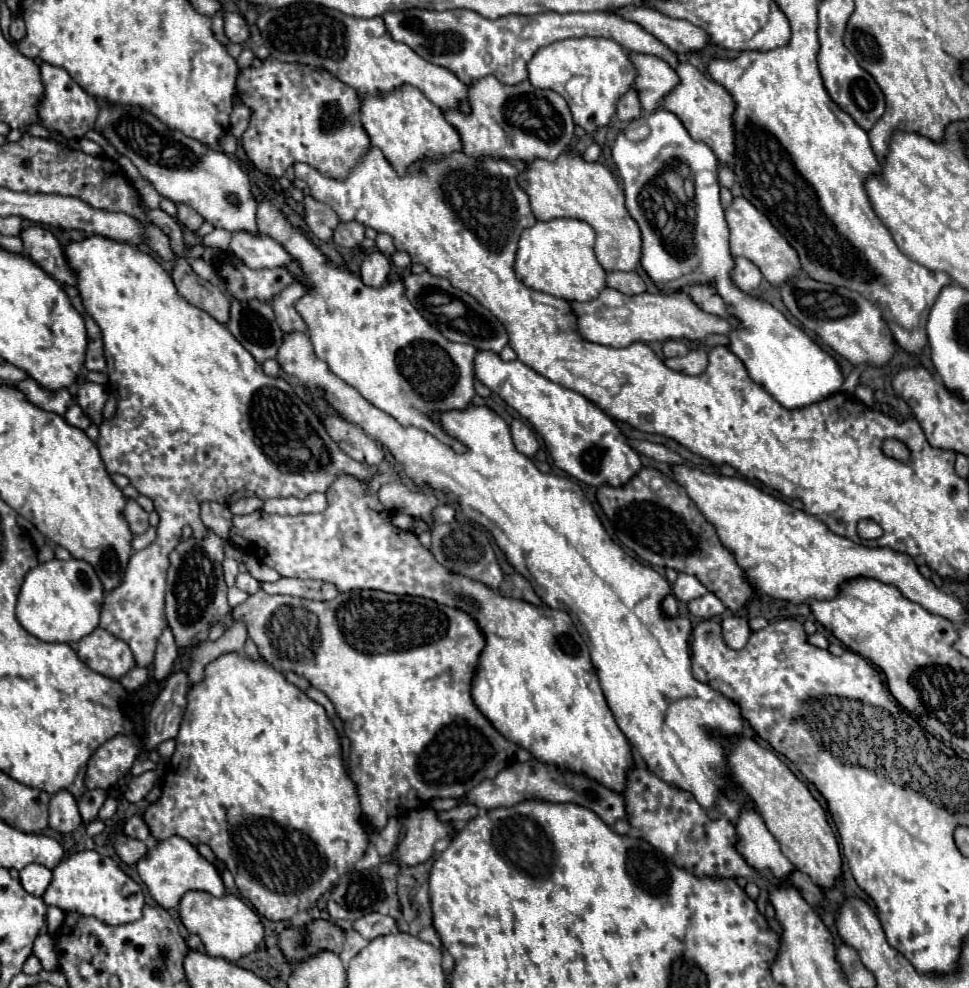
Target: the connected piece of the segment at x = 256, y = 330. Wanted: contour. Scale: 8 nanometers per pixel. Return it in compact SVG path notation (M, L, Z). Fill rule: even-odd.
M231 298L231 318L227 328L259 364L277 358L277 350L283 344L283 332L275 320L271 302L241 302Z

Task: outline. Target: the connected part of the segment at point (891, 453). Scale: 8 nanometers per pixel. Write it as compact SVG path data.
M895 438L885 440L885 442L881 444L881 450L883 450L883 454L885 454L885 456L895 458L895 460L899 460L899 462L909 462L909 458L911 458L909 448L907 448L903 442L895 440Z

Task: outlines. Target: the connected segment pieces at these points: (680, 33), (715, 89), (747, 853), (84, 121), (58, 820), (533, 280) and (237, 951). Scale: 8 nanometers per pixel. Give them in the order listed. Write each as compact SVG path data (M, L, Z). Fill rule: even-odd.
M623 6L613 8L611 12L639 24L673 52L695 52L709 44L707 38L703 38L703 30L695 30L691 22L679 22L677 18L655 14L655 10L647 10L647 6Z
M679 62L675 72L679 76L679 84L661 100L661 108L671 110L683 122L691 138L707 142L707 146L715 150L719 162L731 164L731 146L735 146L735 140L731 138L731 96L723 86L711 82L703 72L687 62Z
M747 808L741 810L737 834L739 834L737 850L755 870L769 868L779 878L785 878L787 874L791 874L791 870L795 870L791 862L783 856L777 840L771 836L763 818L757 812L751 812Z
M45 62L41 64L41 82L45 92L37 106L39 124L51 132L59 132L65 138L83 138L85 132L89 132L91 126L95 124L95 110L97 110L95 100L87 96L87 92L77 82L73 82L63 68Z
M59 790L49 800L49 826L57 832L73 832L81 824L77 800L71 792Z
M555 218L549 222L535 222L535 226L525 228L519 238L515 276L529 288L563 298L587 302L593 300L605 288L605 270L597 262L595 252L595 232L587 222L573 218Z
M189 890L179 902L179 916L183 926L203 940L209 956L219 956L229 962L237 962L241 956L251 954L263 940L263 926L259 916L235 894L225 894L217 898L209 892Z

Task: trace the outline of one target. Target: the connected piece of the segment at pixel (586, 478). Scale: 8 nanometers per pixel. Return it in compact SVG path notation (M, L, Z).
M477 352L475 378L501 396L541 434L553 464L575 480L591 486L621 486L627 478L631 478L631 474L635 474L635 470L641 470L639 454L627 444L627 438L621 434L613 418L603 414L581 394L555 386L551 380L527 368L521 360L505 362L495 352Z

